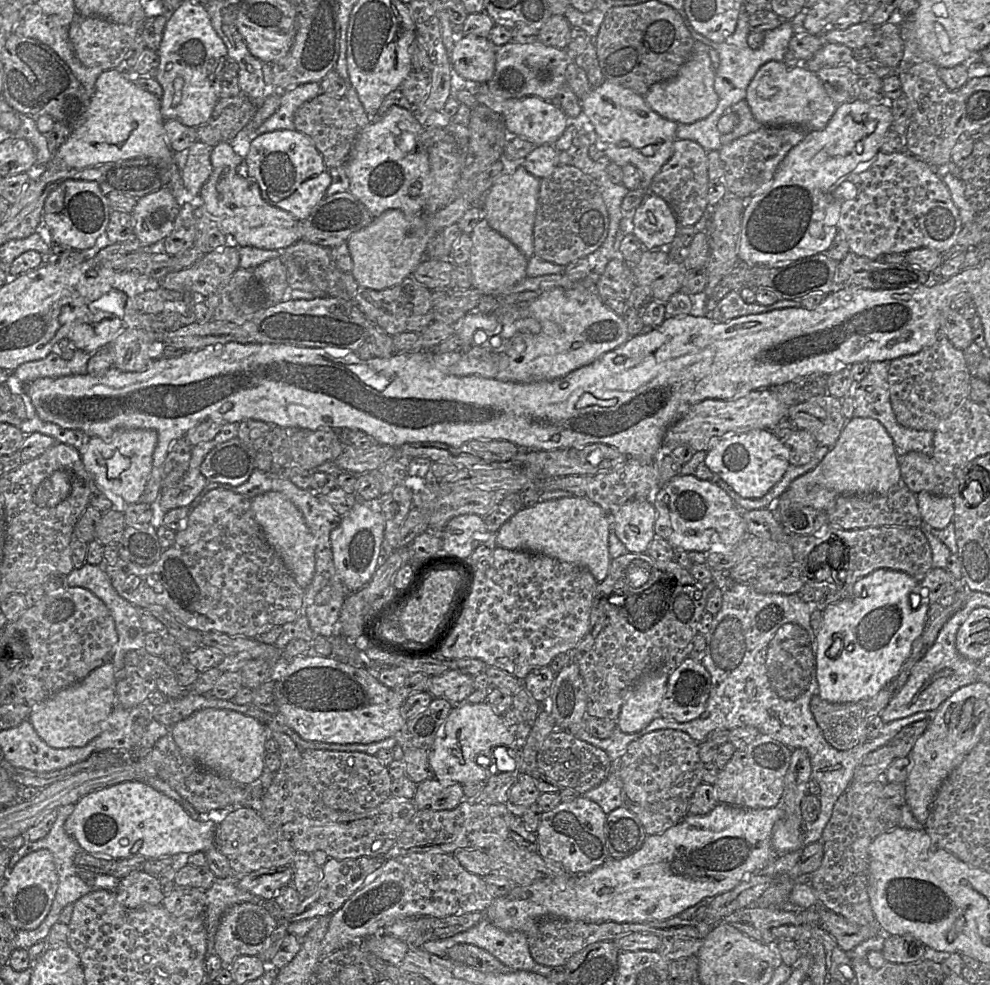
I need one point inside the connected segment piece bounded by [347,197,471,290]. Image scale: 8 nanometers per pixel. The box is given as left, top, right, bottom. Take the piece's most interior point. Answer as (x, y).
(388, 250)

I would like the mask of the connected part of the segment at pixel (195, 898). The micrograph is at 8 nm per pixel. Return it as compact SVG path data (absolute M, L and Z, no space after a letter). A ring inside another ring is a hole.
M177 887L162 901L162 906L178 918L194 918L205 914L206 890L195 887Z

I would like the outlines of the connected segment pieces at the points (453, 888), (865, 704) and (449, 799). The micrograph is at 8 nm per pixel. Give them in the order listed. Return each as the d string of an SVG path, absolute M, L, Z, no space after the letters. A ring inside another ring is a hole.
M410 853L384 860L363 886L330 915L329 927L321 942L321 958L382 932L397 920L483 913L493 899L484 879L468 872L451 854Z
M889 684L874 697L854 703L830 703L821 699L819 695L813 695L810 701L810 710L822 730L825 740L837 750L845 751L867 741L866 730L870 719L879 715L891 698Z
M427 779L417 784L412 802L417 810L452 810L465 798L463 786L448 780Z

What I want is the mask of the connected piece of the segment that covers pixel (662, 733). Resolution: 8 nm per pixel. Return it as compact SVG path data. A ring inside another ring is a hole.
M672 729L649 732L631 742L621 757L620 777L626 802L648 805L676 797L690 799L702 783L702 769L699 743L687 733Z

